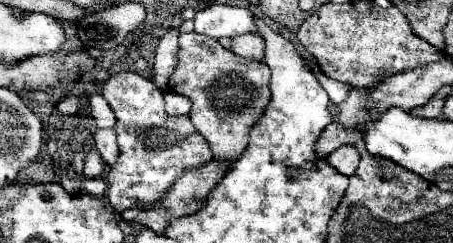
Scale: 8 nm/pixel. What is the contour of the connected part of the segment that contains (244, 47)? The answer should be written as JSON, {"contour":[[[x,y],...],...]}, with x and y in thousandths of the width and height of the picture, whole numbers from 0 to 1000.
{"contour":[[[536,140],[514,165],[510,206],[550,247],[581,247],[585,189],[581,189],[581,156],[563,148],[563,140]]]}

